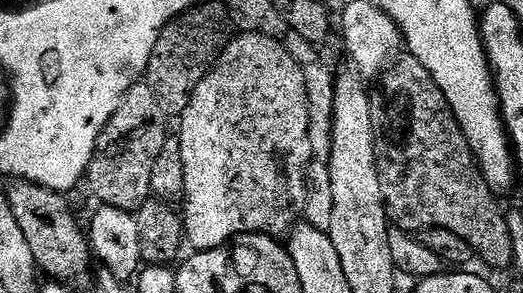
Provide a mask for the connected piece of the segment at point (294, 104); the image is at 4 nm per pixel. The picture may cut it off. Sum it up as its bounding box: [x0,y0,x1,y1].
[179,32,313,252]

